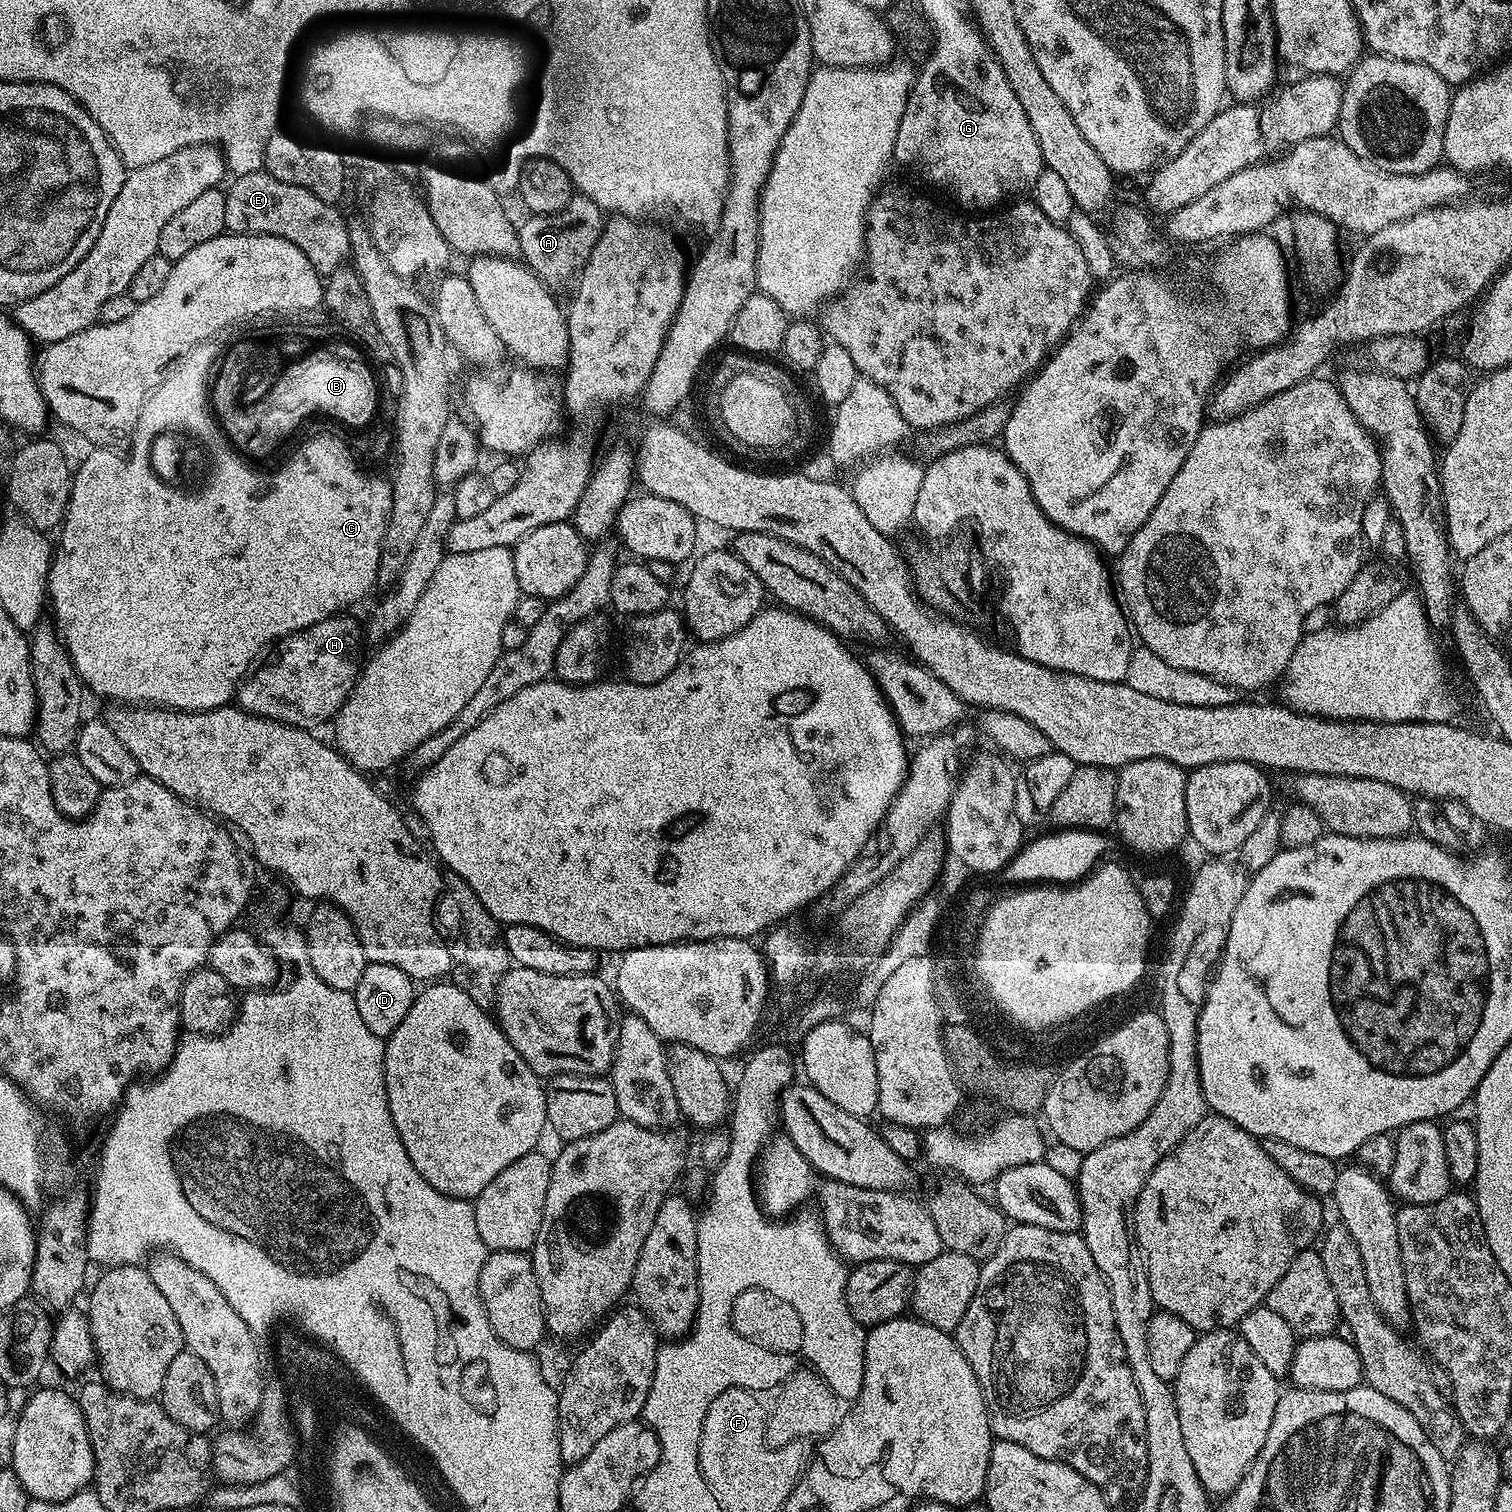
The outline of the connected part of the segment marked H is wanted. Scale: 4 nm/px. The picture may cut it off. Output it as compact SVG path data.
M337 614L310 626L305 632L295 632L279 641L280 661L268 664L251 673L241 683L238 689L238 707L244 712L261 716L267 720L277 720L295 728L316 730L319 724L333 719L341 706L348 700L356 679L360 676L362 659L360 660L360 643L365 643L366 636L362 631L362 624L354 617Z

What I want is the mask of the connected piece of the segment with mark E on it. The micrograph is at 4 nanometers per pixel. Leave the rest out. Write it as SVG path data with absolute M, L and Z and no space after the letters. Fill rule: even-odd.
M266 171L242 174L226 188L226 229L242 236L277 236L294 242L302 254L310 260L310 266L327 278L345 267L350 256L348 247L349 221L344 220L335 204L322 202L318 194L302 190L302 186L290 186L282 178L274 178Z

